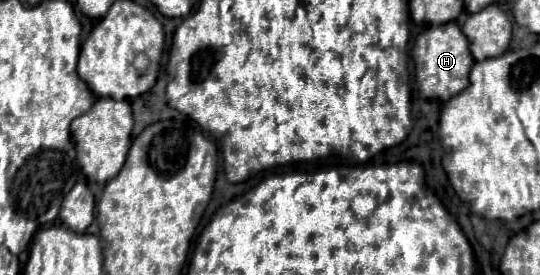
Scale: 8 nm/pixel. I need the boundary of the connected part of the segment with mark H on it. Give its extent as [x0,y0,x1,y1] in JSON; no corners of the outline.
[411,22,475,102]

